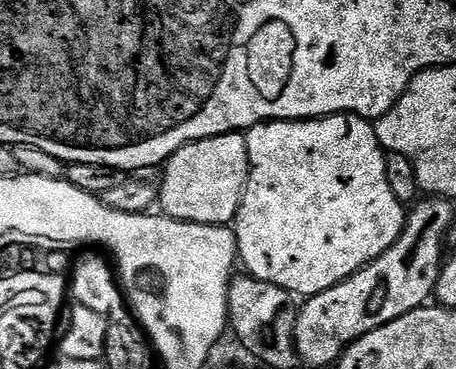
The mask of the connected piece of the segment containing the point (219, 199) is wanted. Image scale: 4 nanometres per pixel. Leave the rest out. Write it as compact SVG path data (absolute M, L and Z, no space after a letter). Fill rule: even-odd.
M243 132L223 133L207 137L204 141L189 141L172 154L163 166L164 178L158 181L158 205L167 216L176 221L189 221L195 225L227 226L235 222L236 213L244 199L244 184L248 182L248 139Z

